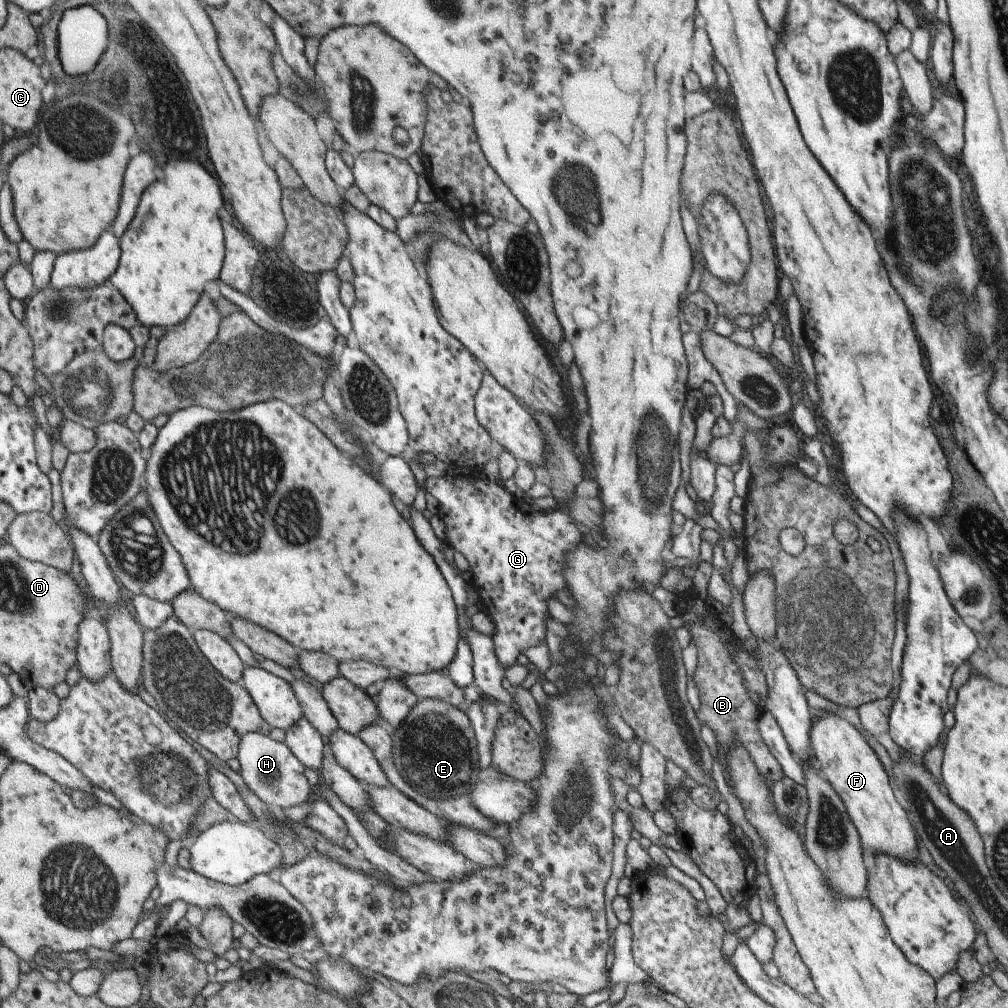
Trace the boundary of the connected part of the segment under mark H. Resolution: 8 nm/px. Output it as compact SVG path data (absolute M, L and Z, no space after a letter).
M247 733L240 738L236 758L239 763L237 772L247 788L272 810L297 806L313 796L303 774L303 765L285 743L277 742L268 735Z

